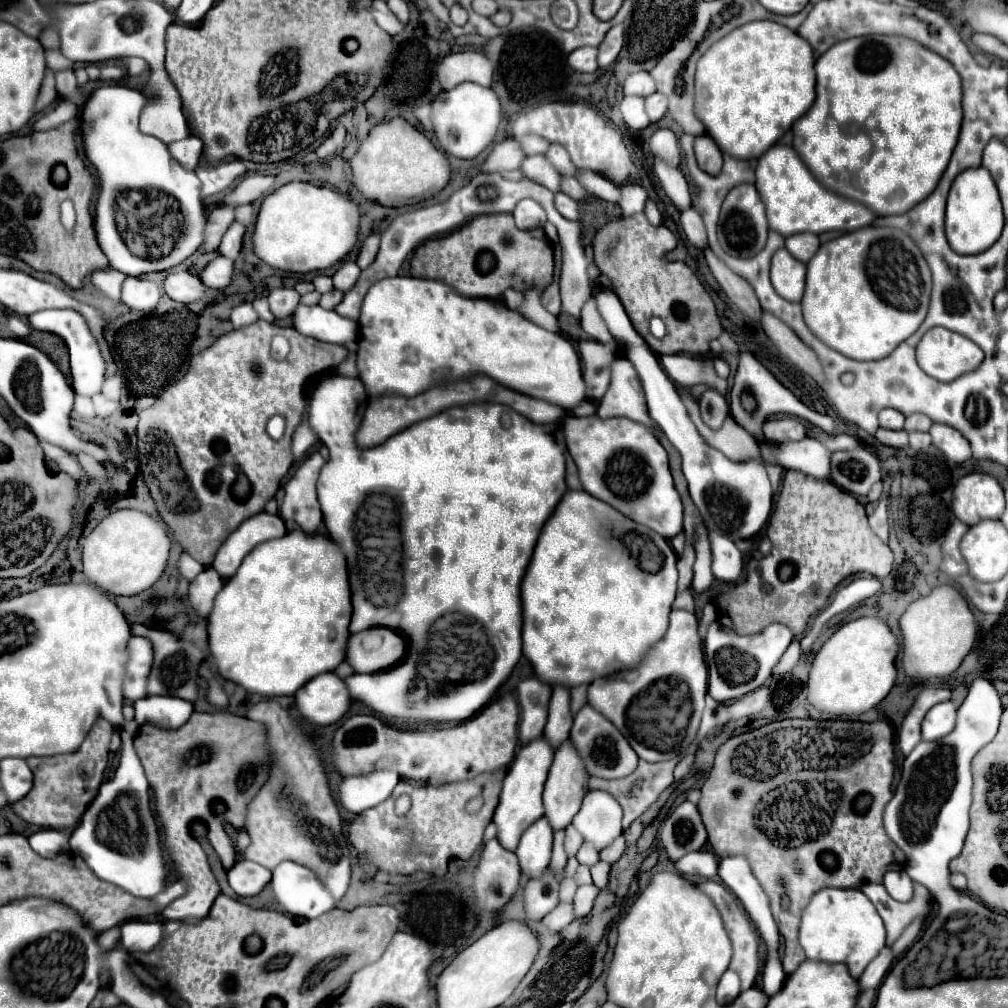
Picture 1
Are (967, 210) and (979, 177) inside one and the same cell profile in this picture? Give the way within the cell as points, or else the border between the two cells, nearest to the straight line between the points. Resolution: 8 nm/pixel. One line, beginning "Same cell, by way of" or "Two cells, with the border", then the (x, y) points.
Same cell, by way of (966, 200)

